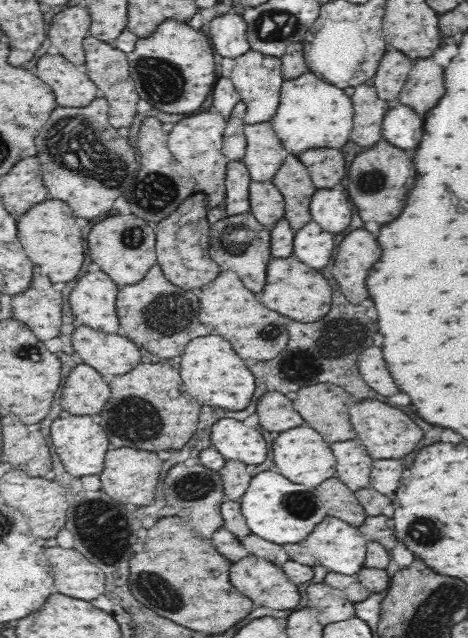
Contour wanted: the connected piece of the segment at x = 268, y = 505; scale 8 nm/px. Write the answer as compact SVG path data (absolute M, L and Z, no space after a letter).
M262 471L252 477L250 487L240 499L240 509L254 535L278 545L304 541L312 533L314 525L327 516L324 504L314 495L314 489L292 483L274 471Z

